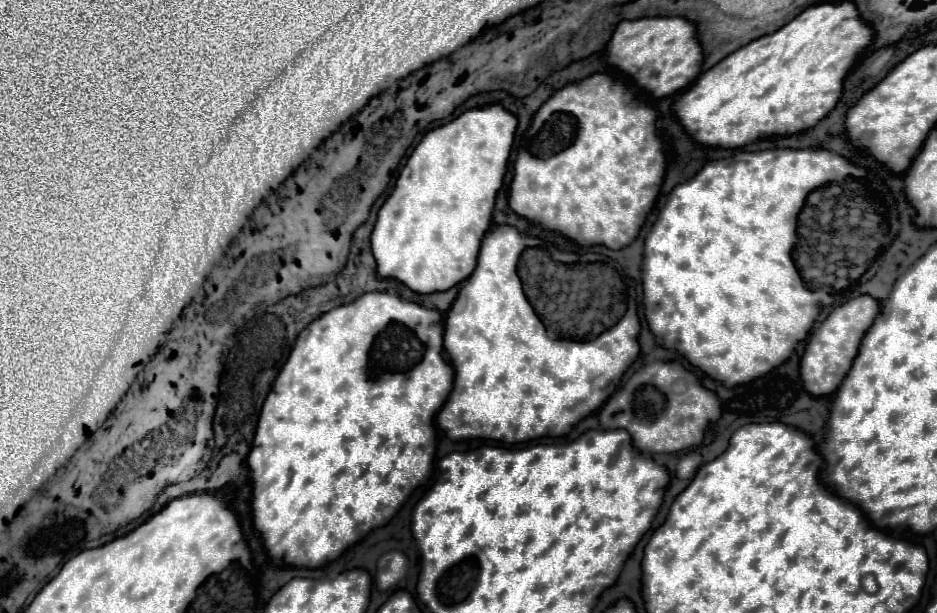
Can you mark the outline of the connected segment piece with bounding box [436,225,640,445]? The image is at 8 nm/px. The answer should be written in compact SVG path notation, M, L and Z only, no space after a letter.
M516 227L490 229L474 273L448 311L444 349L456 375L454 389L436 421L450 439L482 437L512 445L544 435L564 435L616 391L624 371L640 353L638 309L628 309L612 329L590 341L550 337L526 299L516 271L524 247Z

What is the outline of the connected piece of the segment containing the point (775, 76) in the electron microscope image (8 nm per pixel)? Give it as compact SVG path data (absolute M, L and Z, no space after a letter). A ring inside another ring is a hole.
M852 1L812 5L772 35L740 47L712 69L704 71L674 103L674 111L690 135L712 147L736 149L764 135L790 135L814 127L838 103L844 77L874 41L874 29L862 21ZM776 109L790 109L804 117L800 125L786 125Z

